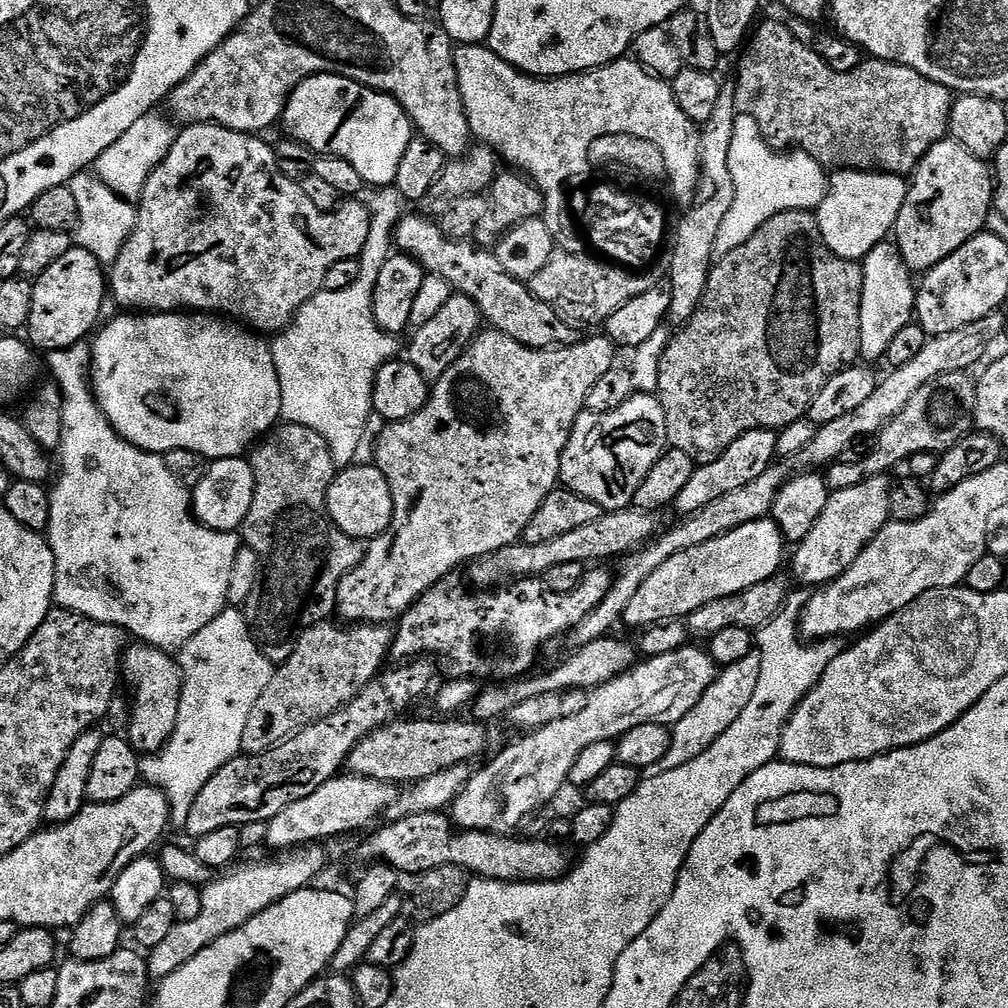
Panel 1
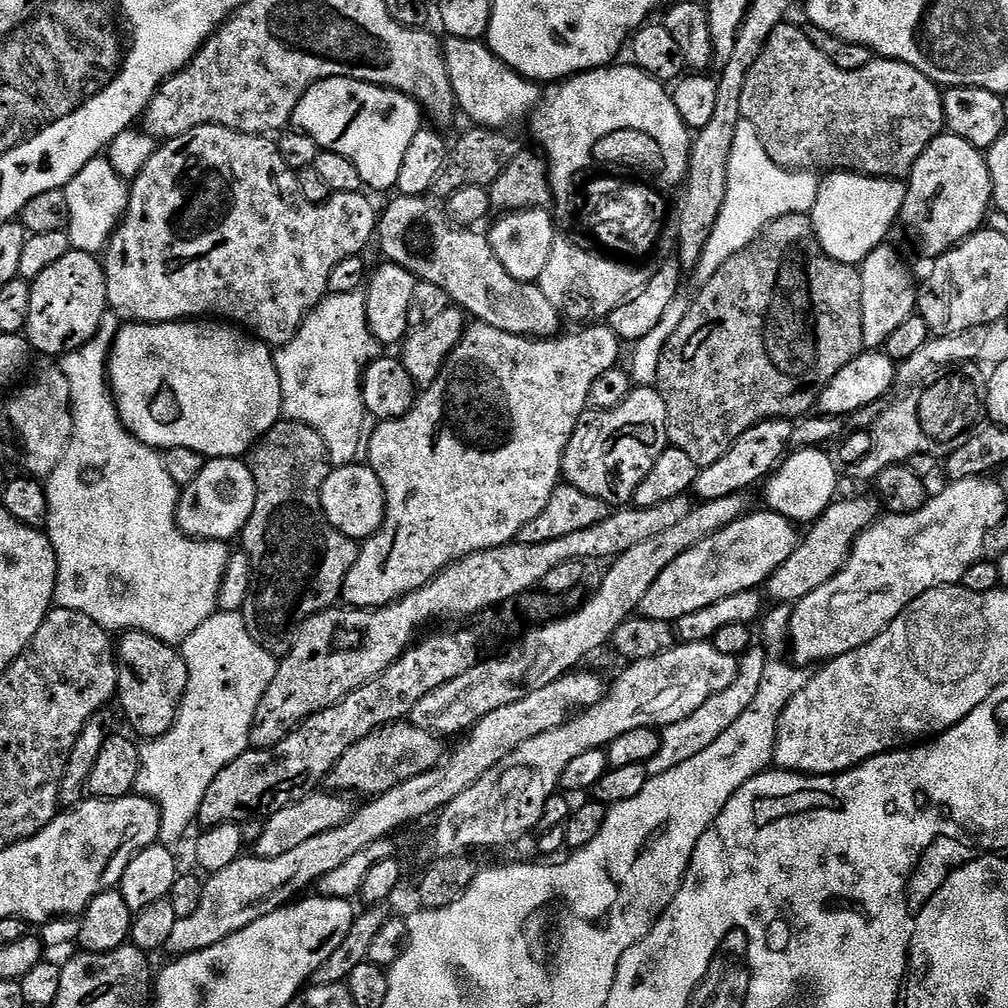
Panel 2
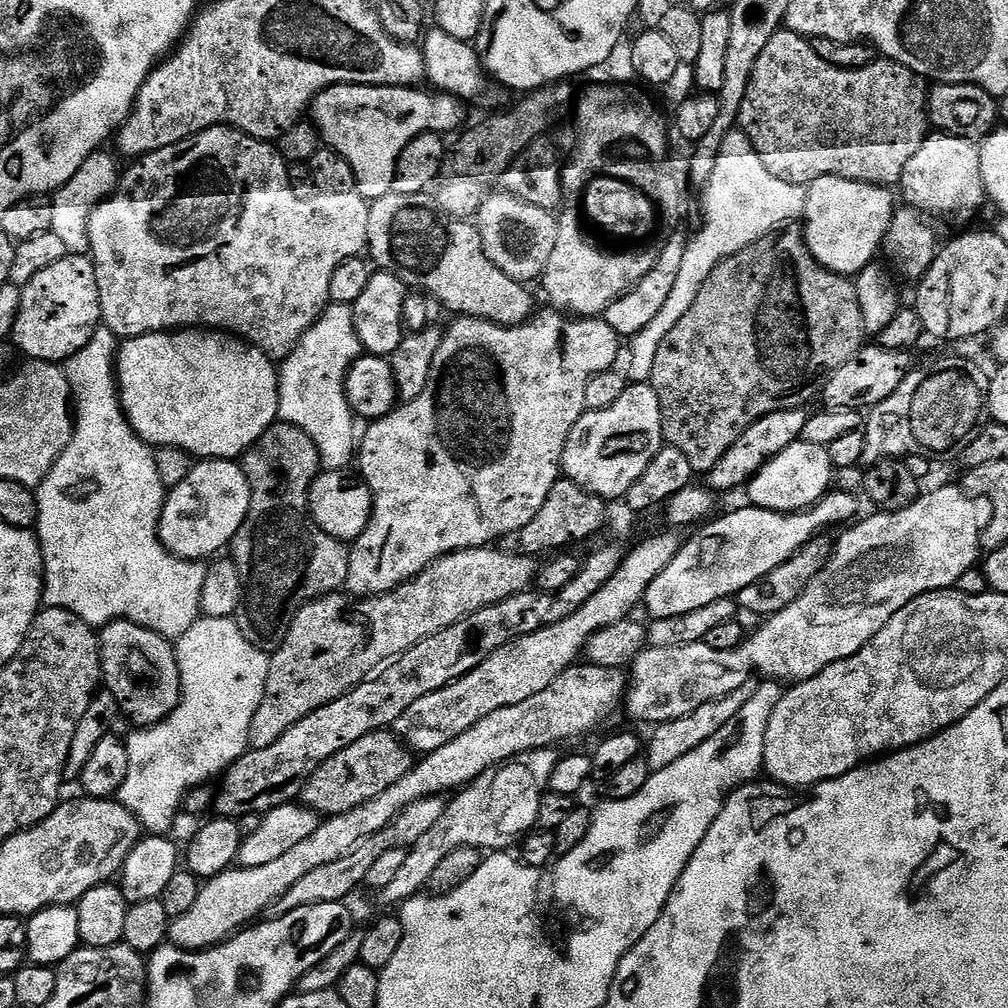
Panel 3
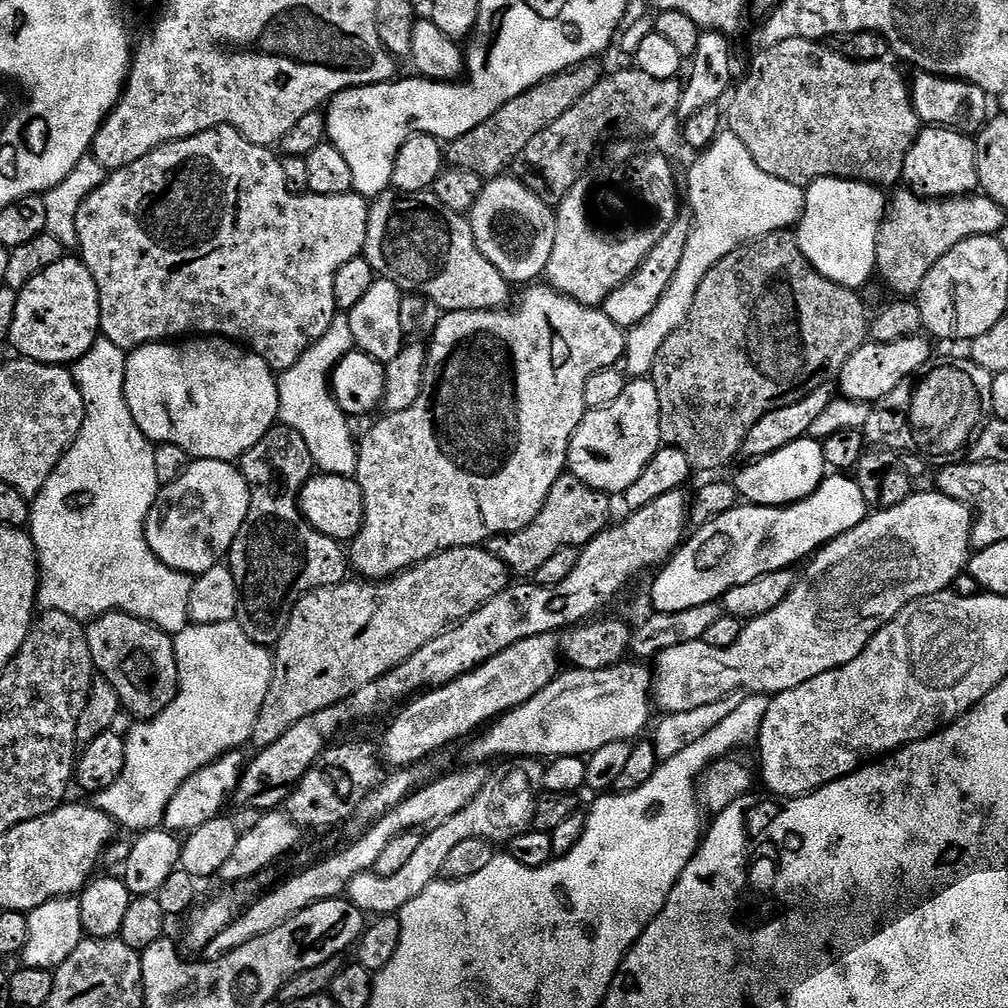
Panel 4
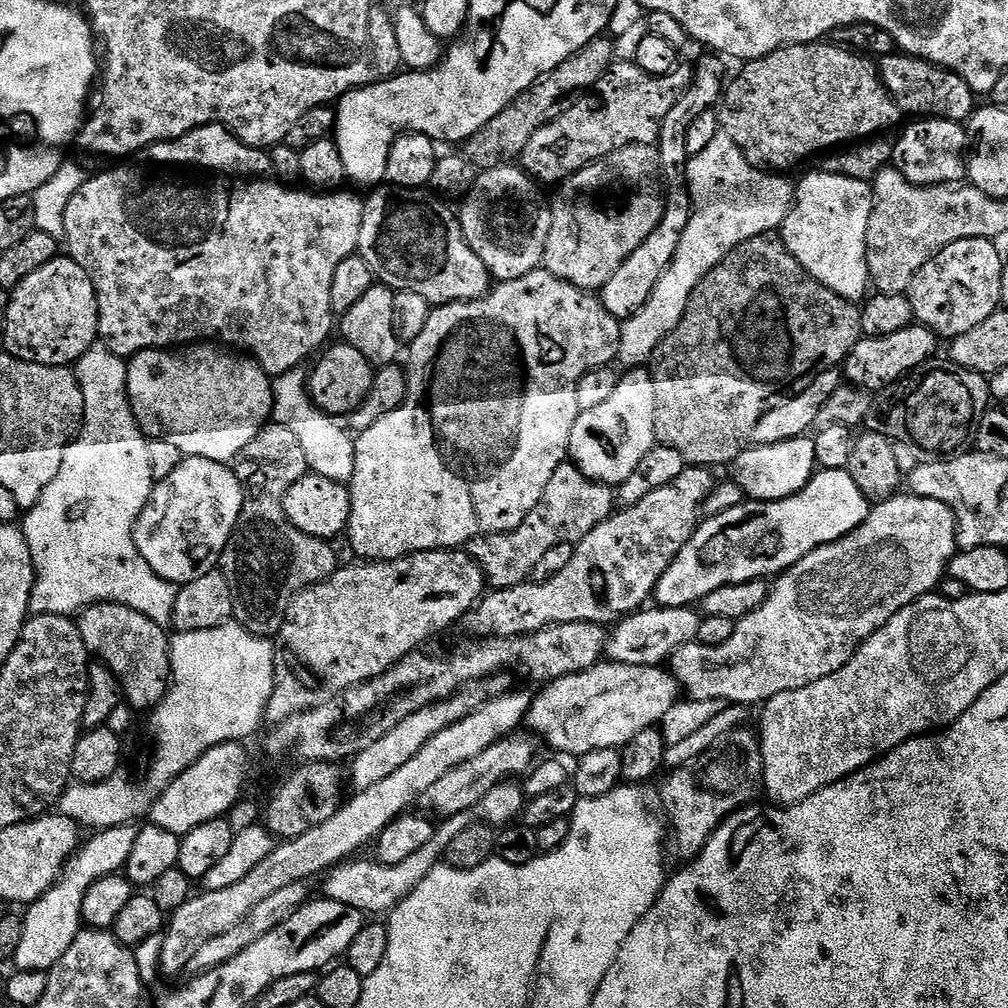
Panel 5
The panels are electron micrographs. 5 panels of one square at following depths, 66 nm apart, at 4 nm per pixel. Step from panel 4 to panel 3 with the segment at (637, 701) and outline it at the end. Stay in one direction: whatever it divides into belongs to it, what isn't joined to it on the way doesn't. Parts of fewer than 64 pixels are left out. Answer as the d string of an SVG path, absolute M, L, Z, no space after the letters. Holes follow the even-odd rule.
M580 662L567 668L561 676L554 678L554 682L550 682L550 686L546 686L546 690L542 690L542 694L534 694L534 698L526 698L526 702L518 702L518 706L506 706L502 710L494 710L494 714L486 714L486 718L474 722L470 730L458 734L458 738L446 742L446 746L417 759L412 769L398 782L394 782L390 790L382 790L378 798L370 798L370 802L362 802L362 806L354 806L354 810L346 810L346 814L327 817L318 826L318 830L310 834L310 838L298 842L298 846L293 846L286 854L282 854L282 858L270 862L270 866L254 866L253 868L233 866L228 871L203 881L199 885L200 893L193 898L192 905L177 920L175 917L169 923L167 943L184 952L202 952L206 948L215 948L217 944L223 944L229 936L251 925L257 918L263 917L265 915L263 912L267 908L269 911L278 903L282 894L286 894L286 890L294 886L294 882L298 882L313 870L318 870L318 866L327 866L329 862L336 862L338 858L344 858L346 854L350 854L350 850L354 850L362 841L370 838L370 834L378 834L378 830L382 830L394 818L398 818L398 814L402 814L406 806L422 798L444 796L455 790L467 788L486 770L490 770L496 764L504 764L518 754L529 752L531 748L560 746L563 740L576 740L579 736L594 731L619 704L621 707L625 696L626 676L621 669L603 668L587 662Z

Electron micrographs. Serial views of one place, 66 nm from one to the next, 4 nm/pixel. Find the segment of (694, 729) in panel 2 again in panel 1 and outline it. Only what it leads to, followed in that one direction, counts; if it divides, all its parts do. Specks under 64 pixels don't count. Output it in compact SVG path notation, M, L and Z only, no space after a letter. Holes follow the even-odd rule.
M756 648L741 661L727 665L707 688L706 694L695 704L694 710L673 725L672 744L667 750L666 758L660 763L655 763L654 766L644 768L643 779L658 778L664 773L669 773L670 770L676 770L679 766L694 761L709 749L741 717L746 706L750 704L750 699L757 690L761 670L761 654Z

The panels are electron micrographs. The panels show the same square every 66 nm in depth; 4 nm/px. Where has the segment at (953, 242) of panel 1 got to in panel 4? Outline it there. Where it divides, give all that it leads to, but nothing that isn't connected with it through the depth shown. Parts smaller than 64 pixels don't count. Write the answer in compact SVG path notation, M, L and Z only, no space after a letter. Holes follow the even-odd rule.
M925 127L906 154L902 180L907 191L923 196L925 200L945 200L948 196L975 193L980 188L975 139L949 128Z

